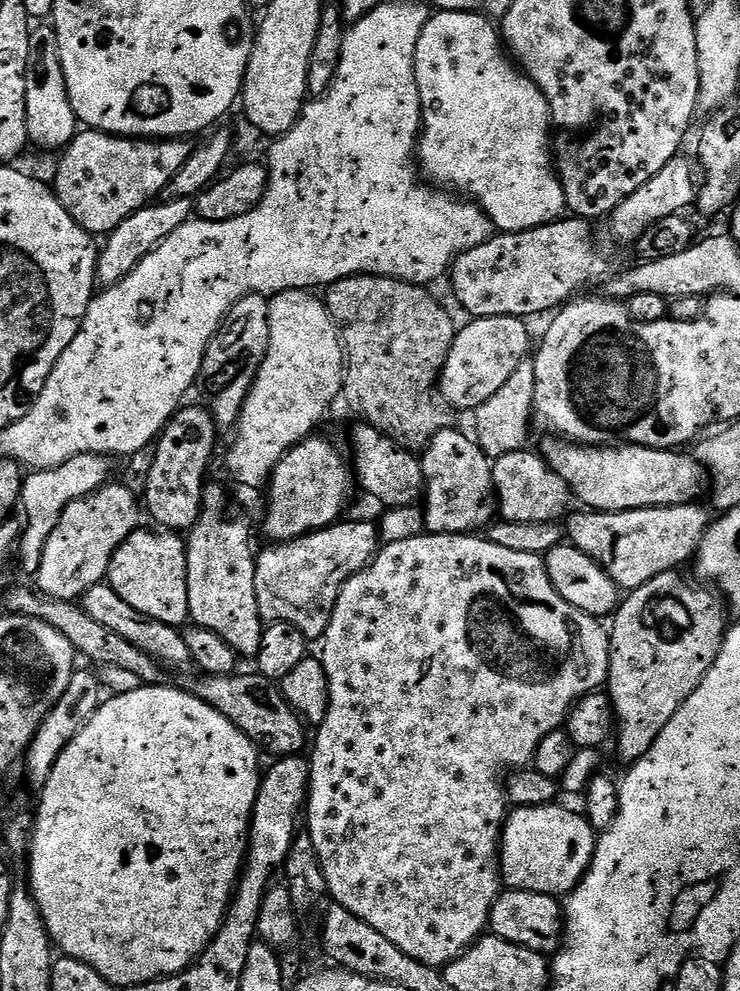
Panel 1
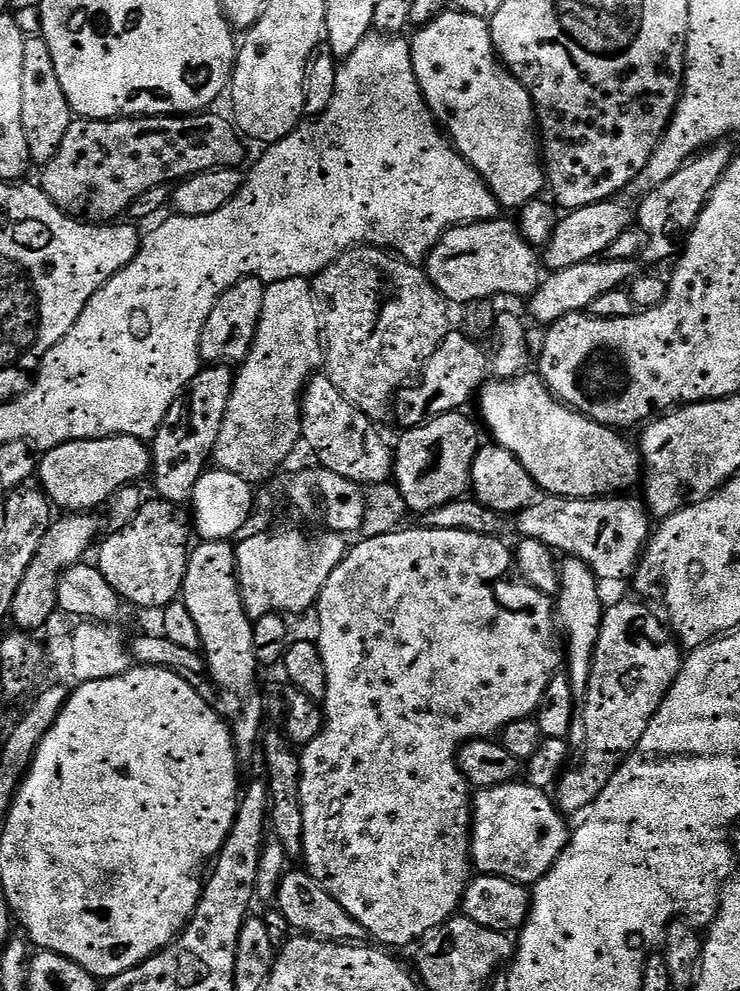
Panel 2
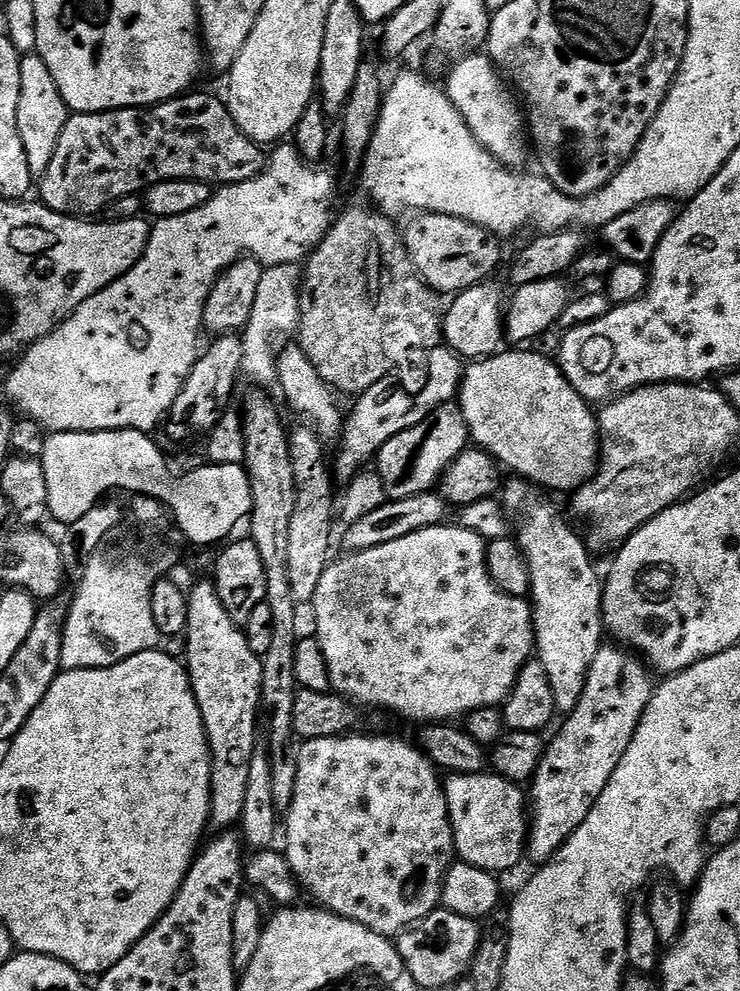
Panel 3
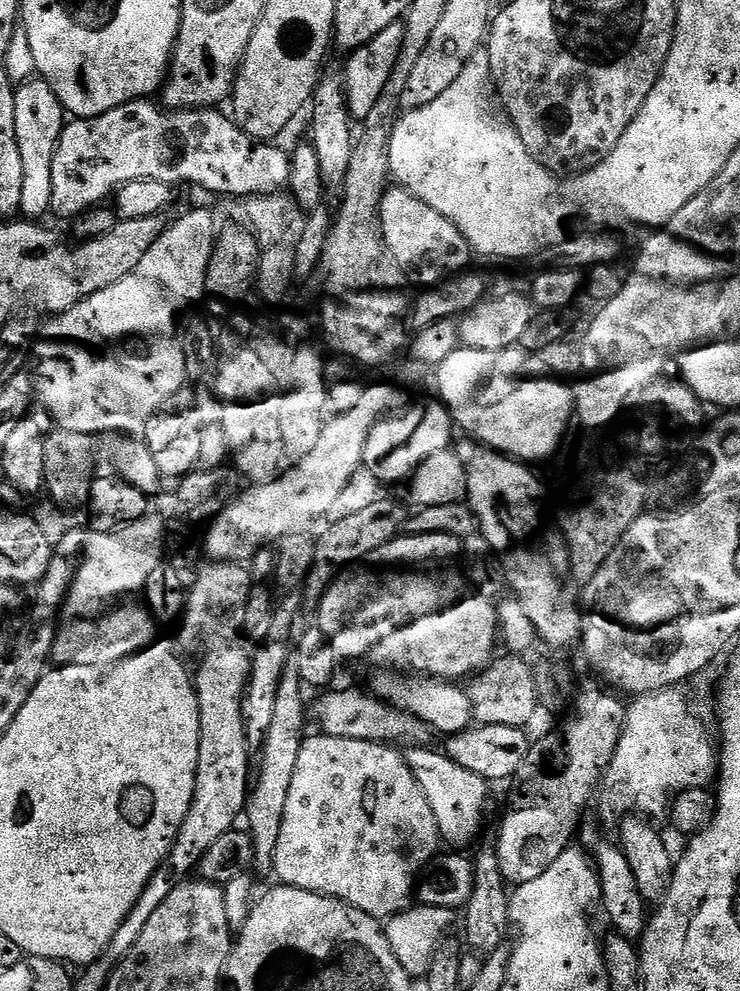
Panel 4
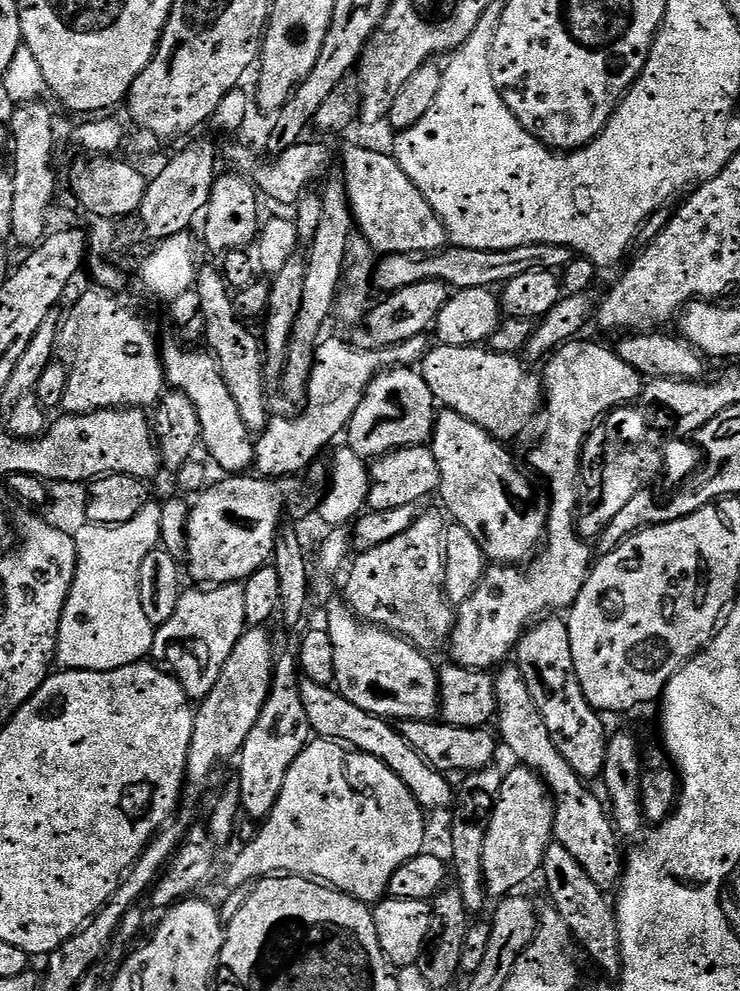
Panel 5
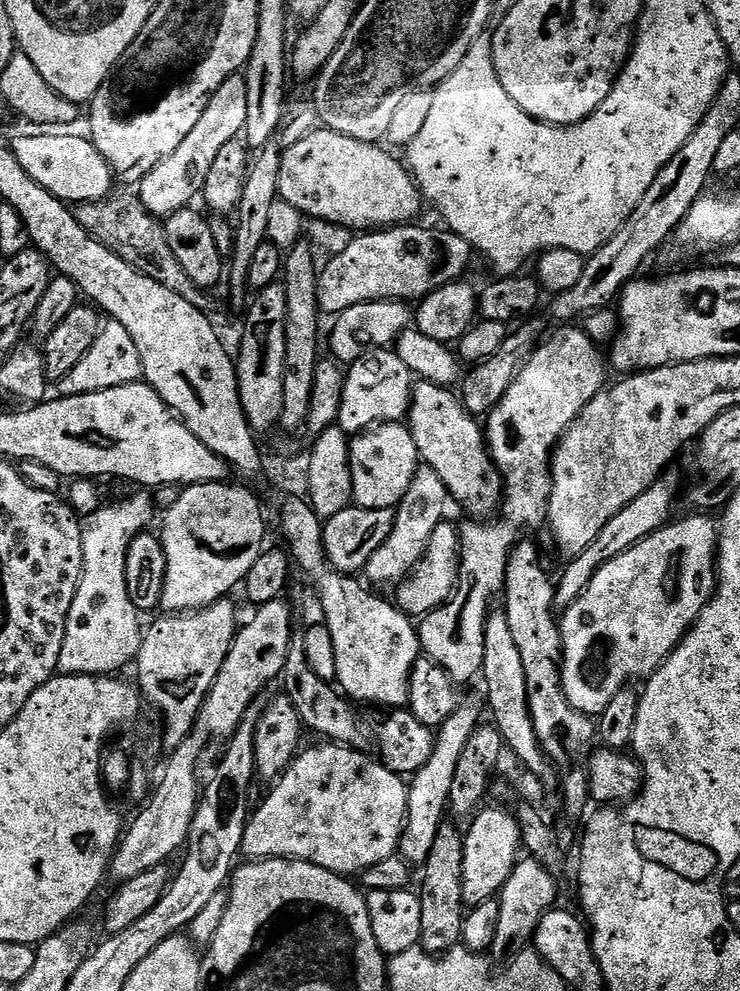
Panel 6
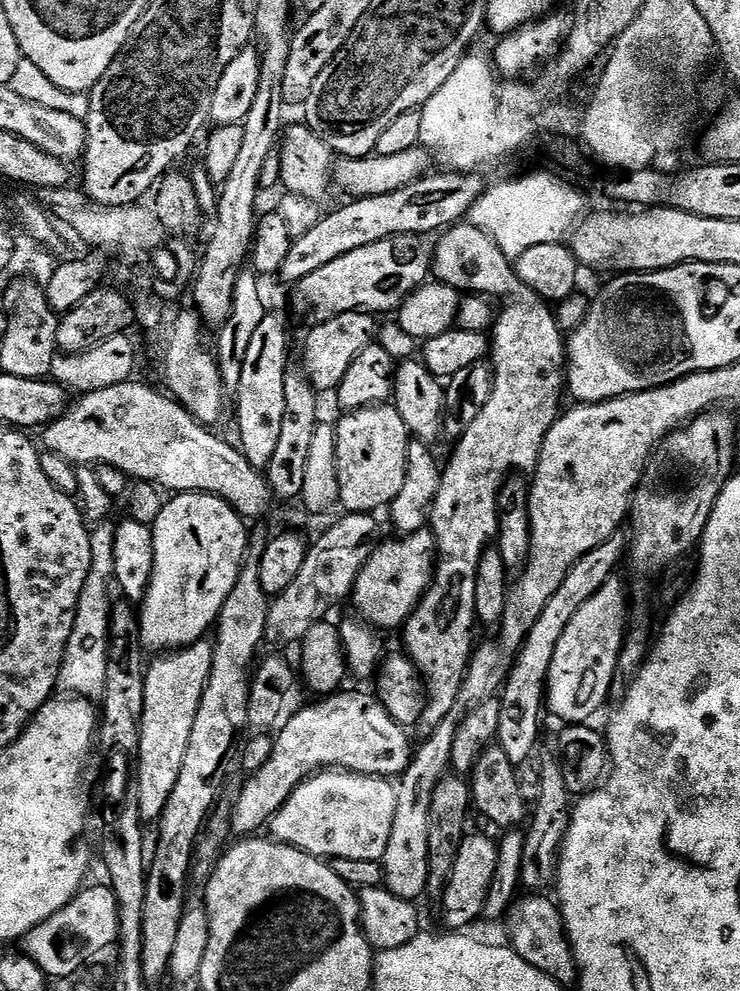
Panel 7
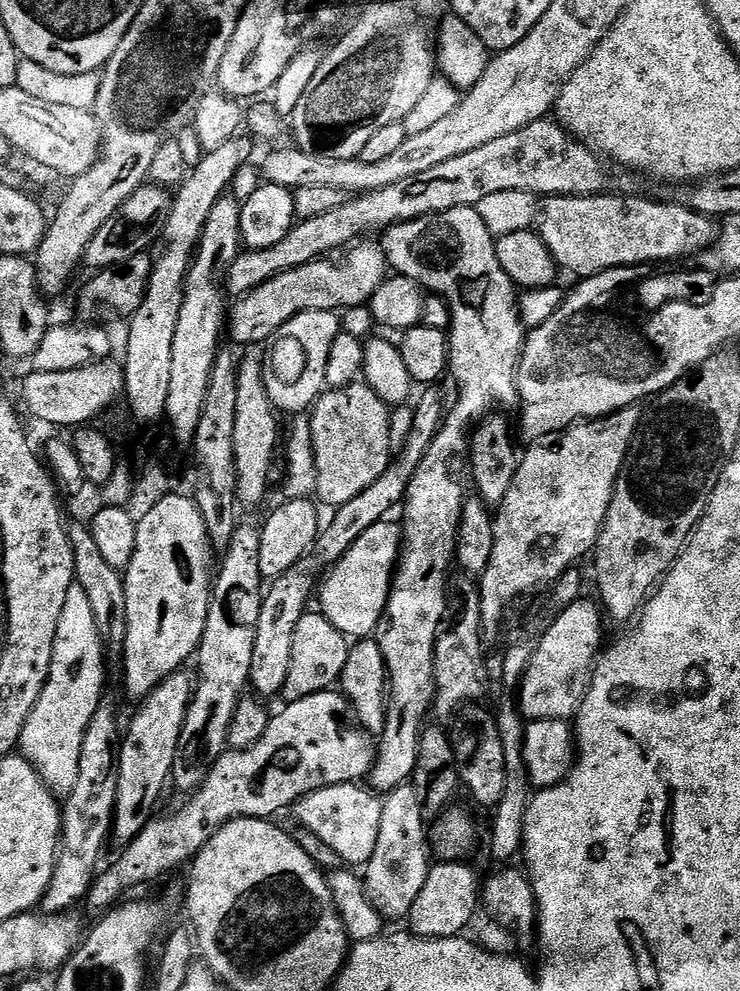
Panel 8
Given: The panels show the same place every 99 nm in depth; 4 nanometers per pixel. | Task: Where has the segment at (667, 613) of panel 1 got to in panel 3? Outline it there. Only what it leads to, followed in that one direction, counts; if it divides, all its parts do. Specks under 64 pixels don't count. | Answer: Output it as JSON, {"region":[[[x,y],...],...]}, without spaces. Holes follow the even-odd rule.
{"region":[[[604,646],[597,655],[588,675],[584,693],[577,708],[567,717],[564,729],[545,747],[540,766],[530,781],[530,800],[536,803],[536,813],[530,816],[530,831],[526,845],[526,856],[533,860],[536,866],[543,866],[556,855],[556,851],[572,837],[574,830],[582,826],[586,814],[598,802],[602,790],[610,782],[614,770],[622,762],[628,747],[636,737],[640,719],[648,710],[652,700],[654,684],[653,673],[647,663],[639,655],[625,650],[620,646]]]}

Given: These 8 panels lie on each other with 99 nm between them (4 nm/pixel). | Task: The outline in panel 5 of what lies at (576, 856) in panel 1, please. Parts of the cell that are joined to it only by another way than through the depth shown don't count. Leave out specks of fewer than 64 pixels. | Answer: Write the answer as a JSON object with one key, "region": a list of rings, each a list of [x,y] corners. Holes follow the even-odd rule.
{"region":[[[304,680],[301,681],[300,690],[304,708],[308,713],[310,729],[317,737],[343,743],[357,751],[378,757],[384,765],[394,770],[398,778],[402,779],[403,784],[414,794],[415,800],[425,809],[444,808],[451,800],[453,803],[454,786],[452,788],[448,782],[449,777],[437,771],[429,765],[427,760],[417,754],[417,751],[406,742],[399,729],[389,721],[359,709],[337,689],[329,685]]]}

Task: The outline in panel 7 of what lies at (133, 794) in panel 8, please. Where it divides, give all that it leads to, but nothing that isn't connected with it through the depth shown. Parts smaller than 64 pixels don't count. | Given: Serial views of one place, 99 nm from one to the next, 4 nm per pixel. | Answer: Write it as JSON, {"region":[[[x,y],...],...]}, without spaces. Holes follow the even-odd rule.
{"region":[[[207,639],[197,640],[186,648],[157,655],[153,660],[156,661],[147,665],[144,673],[145,706],[140,724],[140,754],[134,768],[140,819],[144,822],[159,821],[174,790],[174,782],[178,782],[186,742],[190,742],[190,730],[212,669],[212,644]]]}

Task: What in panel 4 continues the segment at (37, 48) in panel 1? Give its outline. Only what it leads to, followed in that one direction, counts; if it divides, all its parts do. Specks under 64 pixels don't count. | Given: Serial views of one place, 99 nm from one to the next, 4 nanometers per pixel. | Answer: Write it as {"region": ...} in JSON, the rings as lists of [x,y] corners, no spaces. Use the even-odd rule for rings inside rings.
{"region":[[[43,78],[25,80],[19,85],[14,98],[14,134],[18,134],[18,150],[22,154],[22,206],[20,212],[28,218],[40,218],[43,212],[50,208],[49,197],[52,195],[52,167],[54,166],[54,154],[58,150],[60,135],[66,123],[64,103],[58,98],[58,94],[48,85]]]}

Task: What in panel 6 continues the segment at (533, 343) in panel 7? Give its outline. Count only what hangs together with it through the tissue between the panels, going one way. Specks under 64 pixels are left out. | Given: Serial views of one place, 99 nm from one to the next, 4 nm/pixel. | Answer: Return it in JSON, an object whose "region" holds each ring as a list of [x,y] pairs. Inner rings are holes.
{"region":[[[564,326],[561,328],[564,329],[562,329],[561,332],[554,333],[552,337],[549,335],[539,347],[533,350],[531,356],[521,364],[520,371],[514,376],[513,381],[510,382],[510,386],[506,390],[504,397],[496,403],[496,407],[487,413],[486,416],[486,447],[490,453],[491,463],[495,465],[495,467],[497,464],[507,475],[506,482],[504,481],[506,489],[504,496],[505,498],[507,496],[510,503],[522,505],[522,520],[532,530],[538,530],[540,528],[542,530],[547,525],[548,502],[549,496],[552,493],[551,453],[553,449],[555,449],[565,430],[576,421],[576,417],[580,415],[581,410],[584,409],[598,393],[603,392],[606,387],[606,381],[604,381],[604,364],[606,368],[606,360],[605,357],[604,360],[600,357],[599,350],[601,349],[598,347],[598,344],[584,332],[583,327]],[[468,522],[472,524],[460,524],[458,531],[460,533],[460,563],[458,565],[458,583],[452,593],[451,598],[441,604],[439,608],[433,610],[433,612],[428,613],[427,616],[423,617],[418,624],[418,633],[420,635],[420,647],[422,649],[423,655],[427,659],[434,661],[439,668],[445,668],[448,672],[448,675],[453,678],[459,678],[459,676],[472,676],[481,671],[483,666],[483,648],[484,648],[484,628],[487,625],[488,616],[490,613],[490,606],[488,603],[491,602],[492,596],[499,597],[501,595],[503,586],[504,586],[504,565],[507,561],[508,554],[510,551],[510,544],[507,544],[506,541],[500,540],[500,532],[496,528],[491,528],[490,525],[484,524],[488,522]]]}

